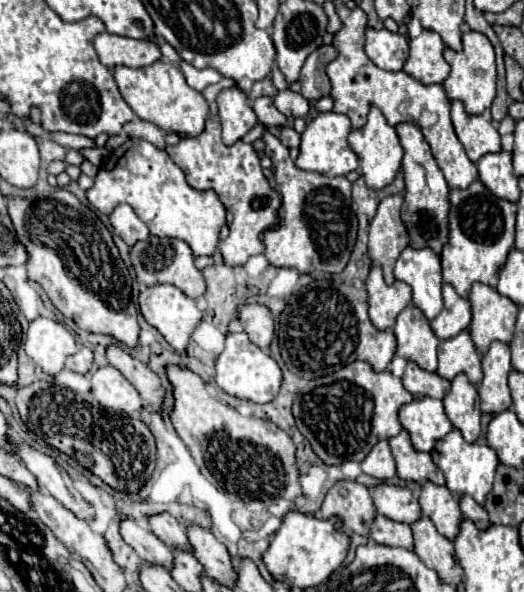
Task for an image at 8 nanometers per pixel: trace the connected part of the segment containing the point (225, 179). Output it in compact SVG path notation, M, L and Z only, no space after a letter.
M209 119L201 135L183 137L177 145L167 147L167 155L185 173L185 179L193 189L215 191L225 209L233 213L231 231L221 241L225 265L245 265L249 257L263 253L263 233L277 223L281 197L265 179L253 145L243 141L237 141L231 147L223 145L219 121Z

